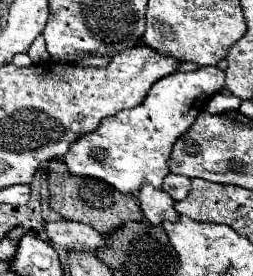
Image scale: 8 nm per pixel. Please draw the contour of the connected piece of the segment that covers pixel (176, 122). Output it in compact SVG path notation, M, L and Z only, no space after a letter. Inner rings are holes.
M202 67L192 73L172 73L160 79L138 107L104 117L94 133L72 143L64 163L72 175L94 177L112 185L120 193L138 193L144 183L162 189L162 181L170 175L168 159L176 139L188 131L206 101L225 88L225 72L218 67Z

